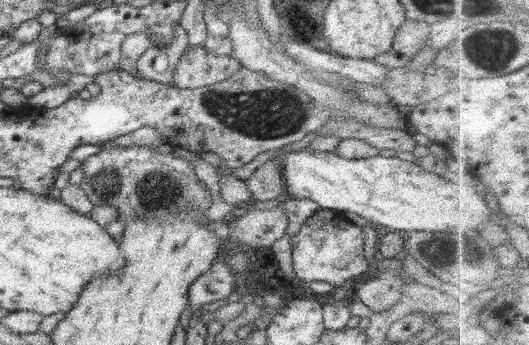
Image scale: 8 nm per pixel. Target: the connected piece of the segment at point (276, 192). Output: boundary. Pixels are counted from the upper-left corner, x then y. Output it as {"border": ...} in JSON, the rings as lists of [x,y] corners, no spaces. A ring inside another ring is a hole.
{"border":[[[279,160],[266,161],[256,168],[245,183],[250,191],[252,202],[272,200],[284,194],[285,180],[281,176]]]}

